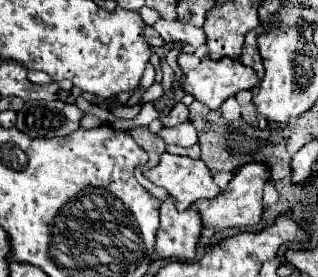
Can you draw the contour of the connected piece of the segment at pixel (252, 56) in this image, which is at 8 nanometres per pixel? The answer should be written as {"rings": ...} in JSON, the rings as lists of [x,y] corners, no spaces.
{"rings":[[[251,30],[245,38],[245,44],[243,44],[243,52],[241,52],[241,58],[239,62],[253,68],[257,72],[257,76],[261,78],[263,76],[263,64],[261,64],[261,56],[259,56],[259,50],[257,50],[257,30]]]}

